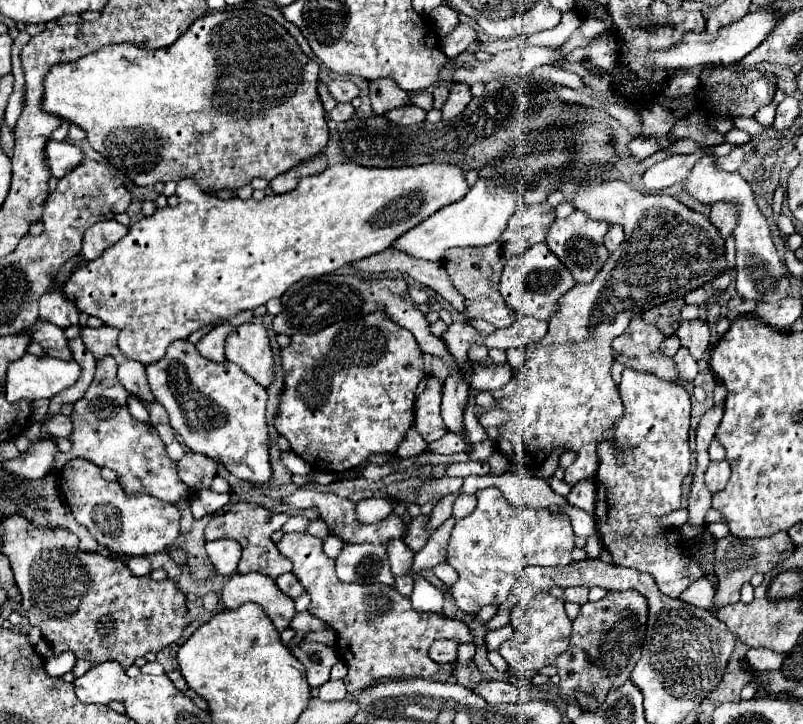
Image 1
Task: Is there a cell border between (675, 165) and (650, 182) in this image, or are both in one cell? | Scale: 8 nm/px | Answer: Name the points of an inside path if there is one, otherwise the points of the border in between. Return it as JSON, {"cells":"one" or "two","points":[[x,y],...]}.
{"cells":"one","points":[[662,170]]}

